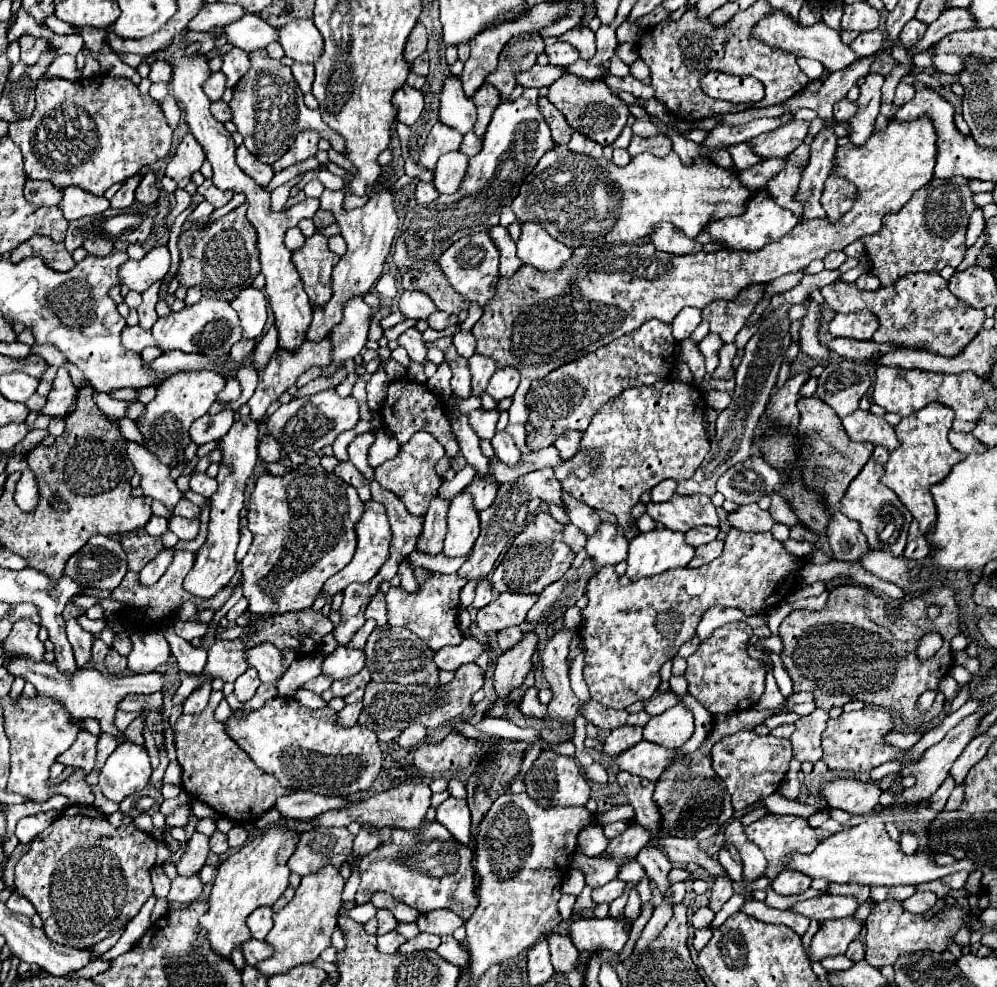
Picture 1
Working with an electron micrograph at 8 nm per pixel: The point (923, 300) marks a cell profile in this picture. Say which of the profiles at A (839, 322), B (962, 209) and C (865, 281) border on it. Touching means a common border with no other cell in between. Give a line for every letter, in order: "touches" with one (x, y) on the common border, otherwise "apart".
A: touches (864, 309)
B: touches (908, 273)
C: touches (865, 290)

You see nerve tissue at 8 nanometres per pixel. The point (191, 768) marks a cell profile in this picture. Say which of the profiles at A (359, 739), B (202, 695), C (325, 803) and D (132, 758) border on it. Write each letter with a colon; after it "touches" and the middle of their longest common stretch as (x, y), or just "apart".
A: touches (254, 762)
B: touches (203, 710)
C: touches (282, 796)
D: apart

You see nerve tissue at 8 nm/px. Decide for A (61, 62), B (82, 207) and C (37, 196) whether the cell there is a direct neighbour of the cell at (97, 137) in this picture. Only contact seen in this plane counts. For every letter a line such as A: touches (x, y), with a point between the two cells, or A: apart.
A: touches (62, 78)
B: touches (83, 190)
C: touches (45, 180)

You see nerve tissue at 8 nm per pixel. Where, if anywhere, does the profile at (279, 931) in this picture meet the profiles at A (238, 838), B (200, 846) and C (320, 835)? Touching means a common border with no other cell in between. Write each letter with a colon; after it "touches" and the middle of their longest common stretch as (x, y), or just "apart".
A: apart
B: apart
C: touches (321, 868)

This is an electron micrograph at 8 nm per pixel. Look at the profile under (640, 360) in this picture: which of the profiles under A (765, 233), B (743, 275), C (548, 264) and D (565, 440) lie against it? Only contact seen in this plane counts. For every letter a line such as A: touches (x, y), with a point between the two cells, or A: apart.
A: apart
B: touches (586, 354)
C: apart
D: touches (564, 432)

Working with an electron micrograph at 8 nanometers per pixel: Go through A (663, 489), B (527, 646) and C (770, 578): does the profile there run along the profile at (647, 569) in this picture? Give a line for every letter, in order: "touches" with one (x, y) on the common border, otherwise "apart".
A: apart
B: apart
C: touches (660, 573)

